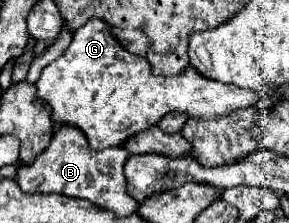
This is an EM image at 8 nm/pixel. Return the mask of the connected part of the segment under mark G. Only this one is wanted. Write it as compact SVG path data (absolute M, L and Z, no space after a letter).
M88 19L86 25L74 31L70 47L64 51L62 57L52 61L50 65L44 67L38 83L38 97L50 103L52 107L52 121L54 123L68 123L76 125L82 129L82 133L88 137L88 143L92 149L106 149L106 147L116 147L122 145L130 135L136 135L152 125L156 125L162 115L180 111L186 113L188 117L196 119L220 119L224 115L232 115L238 109L252 107L262 99L260 91L254 89L242 89L232 83L220 83L214 79L208 79L196 71L196 67L188 65L182 73L174 77L164 77L164 75L154 75L152 65L148 59L130 53L124 49L118 39L111 33L111 27L100 19Z

